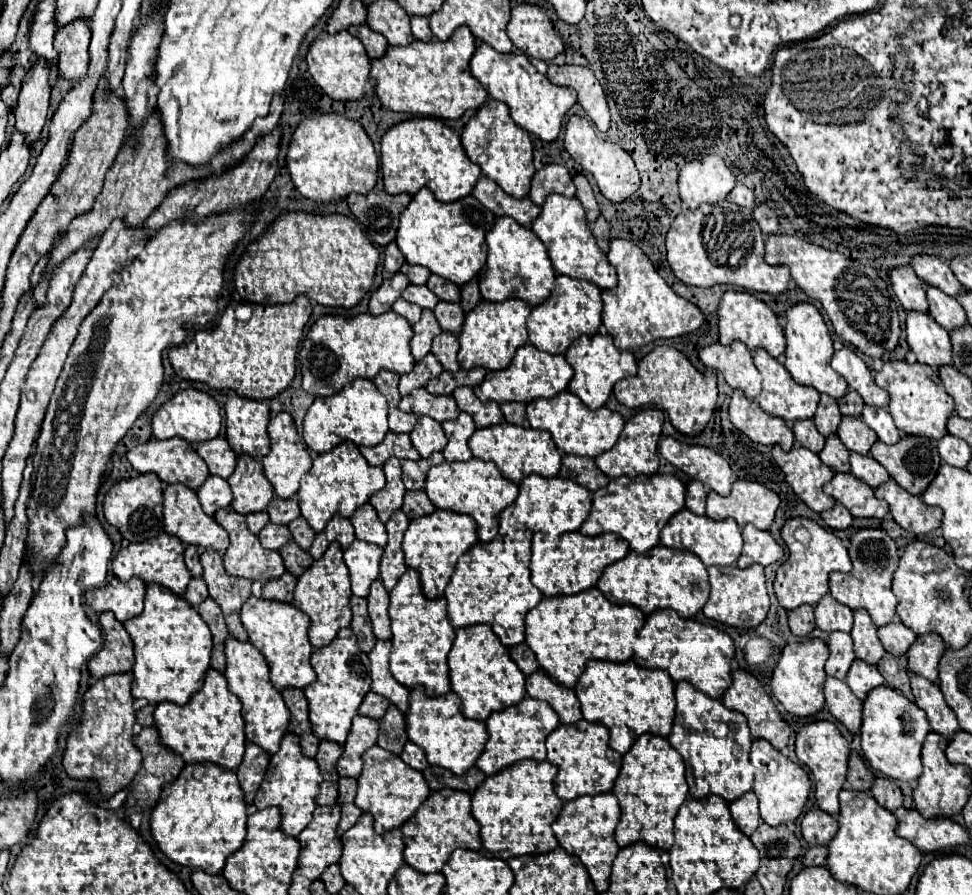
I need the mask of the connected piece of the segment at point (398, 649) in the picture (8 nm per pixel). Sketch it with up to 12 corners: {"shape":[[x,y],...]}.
{"shape":[[407,569],[391,591],[391,673],[451,689],[445,599]]}

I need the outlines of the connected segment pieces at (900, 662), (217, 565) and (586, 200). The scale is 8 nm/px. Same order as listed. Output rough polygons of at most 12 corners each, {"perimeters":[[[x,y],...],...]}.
{"perimeters":[[[885,655],[877,663],[885,683],[913,699],[907,655]],[[217,551],[201,555],[209,595],[219,603],[229,633],[247,641],[239,621],[253,581],[227,575]],[[575,175],[575,197],[581,201],[587,221],[599,217],[599,205],[585,175]]]}

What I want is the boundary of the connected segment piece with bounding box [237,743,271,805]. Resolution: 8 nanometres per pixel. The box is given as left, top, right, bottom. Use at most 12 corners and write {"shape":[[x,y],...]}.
{"shape":[[245,745],[237,769],[247,805],[263,781],[271,755]]}

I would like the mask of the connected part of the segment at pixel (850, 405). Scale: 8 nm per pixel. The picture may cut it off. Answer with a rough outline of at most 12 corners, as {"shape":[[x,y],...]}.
{"shape":[[849,389],[839,401],[843,415],[861,415],[863,403]]}

